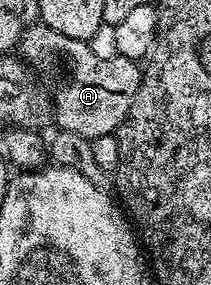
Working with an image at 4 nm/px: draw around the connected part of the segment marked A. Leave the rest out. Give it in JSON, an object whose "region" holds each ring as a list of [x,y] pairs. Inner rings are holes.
{"region":[[[42,23],[33,24],[24,31],[17,46],[17,53],[23,64],[46,82],[45,89],[53,106],[53,121],[56,121],[59,129],[73,131],[73,135],[90,139],[115,133],[123,124],[139,90],[141,69],[136,62],[120,56],[101,59],[93,53],[88,42],[69,39],[69,35],[61,35],[61,31],[53,31],[53,27]]]}

